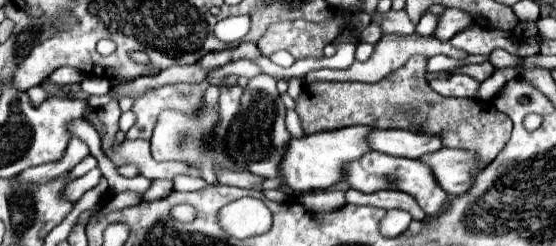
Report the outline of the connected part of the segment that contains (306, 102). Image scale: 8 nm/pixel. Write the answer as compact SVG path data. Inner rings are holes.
M413 56L403 68L375 84L313 82L311 86L303 86L303 94L297 100L297 114L301 116L305 134L337 130L355 124L373 128L403 128L439 134L443 144L449 148L475 150L483 160L495 160L495 156L509 142L513 130L509 116L497 112L491 102L473 98L445 98L433 92L425 82L425 62L427 58Z

